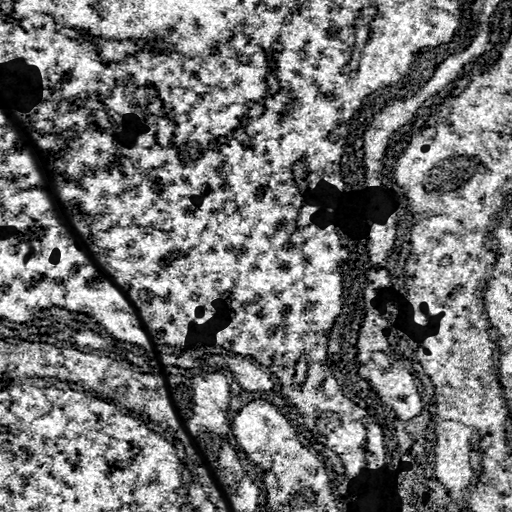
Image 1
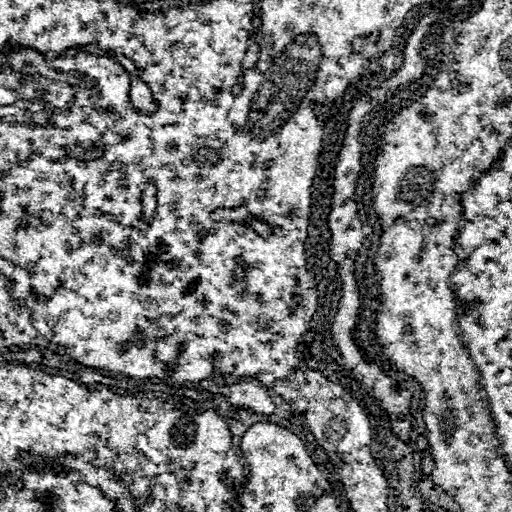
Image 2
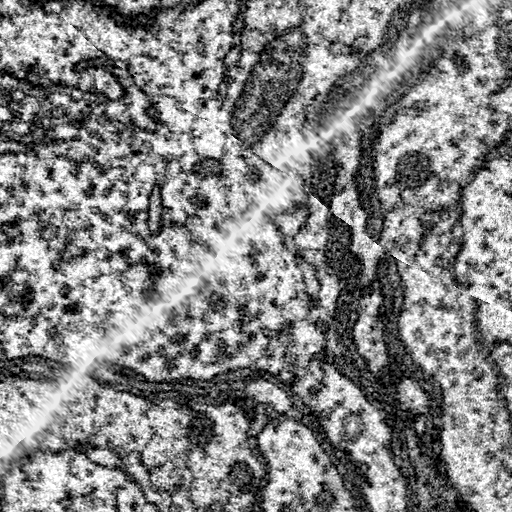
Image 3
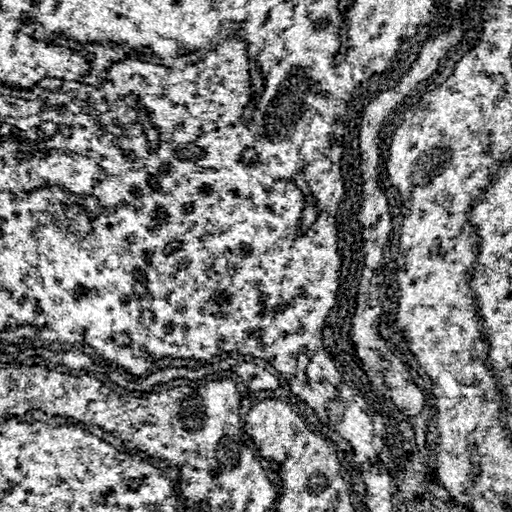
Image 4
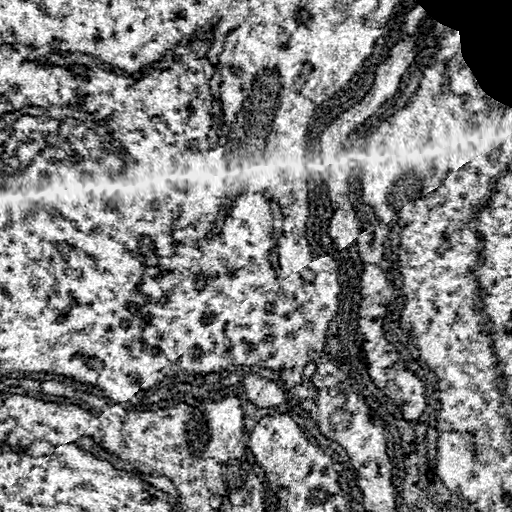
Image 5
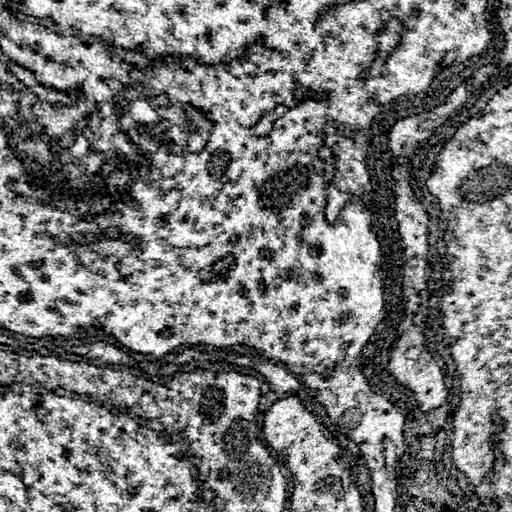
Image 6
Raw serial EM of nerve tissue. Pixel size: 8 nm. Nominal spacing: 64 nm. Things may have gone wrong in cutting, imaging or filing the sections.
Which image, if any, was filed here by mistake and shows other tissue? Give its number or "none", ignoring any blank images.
none

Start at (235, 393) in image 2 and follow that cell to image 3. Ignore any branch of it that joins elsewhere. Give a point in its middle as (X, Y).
(263, 390)

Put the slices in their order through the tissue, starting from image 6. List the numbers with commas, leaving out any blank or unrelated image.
6, 1, 4, 5, 3, 2

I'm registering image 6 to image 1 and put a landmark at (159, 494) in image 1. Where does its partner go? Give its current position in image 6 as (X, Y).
(171, 511)

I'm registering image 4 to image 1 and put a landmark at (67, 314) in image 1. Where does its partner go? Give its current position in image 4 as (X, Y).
(59, 332)

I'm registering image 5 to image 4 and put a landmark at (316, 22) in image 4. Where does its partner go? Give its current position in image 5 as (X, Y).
(277, 46)

